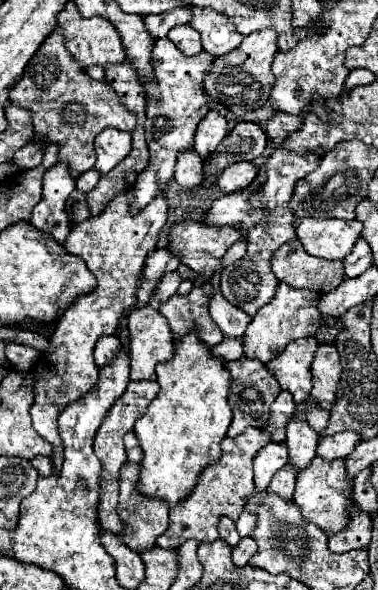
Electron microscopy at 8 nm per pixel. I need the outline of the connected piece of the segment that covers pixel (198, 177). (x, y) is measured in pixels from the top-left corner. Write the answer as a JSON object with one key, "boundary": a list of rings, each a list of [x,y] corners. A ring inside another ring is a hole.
{"boundary":[[[186,149],[186,151],[178,153],[174,179],[188,193],[194,193],[194,189],[200,187],[200,183],[202,183],[202,157],[194,149]]]}

